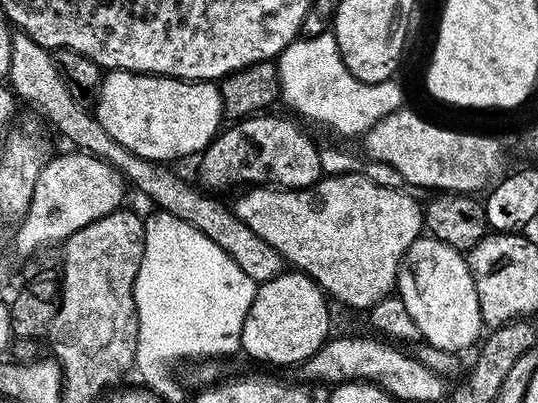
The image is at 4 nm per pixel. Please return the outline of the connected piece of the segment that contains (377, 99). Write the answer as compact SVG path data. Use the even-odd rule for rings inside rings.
M326 31L311 37L300 37L281 52L277 59L278 76L280 78L281 93L284 103L288 103L299 114L323 124L343 136L366 135L379 121L384 120L391 113L398 111L403 98L397 83L385 81L373 85L359 82L342 60L338 52L338 42L332 31Z

